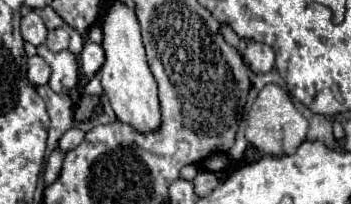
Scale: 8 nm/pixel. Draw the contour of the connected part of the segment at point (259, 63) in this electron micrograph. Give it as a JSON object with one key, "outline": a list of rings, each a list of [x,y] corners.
{"outline":[[[247,41],[243,57],[245,57],[245,61],[247,61],[247,65],[251,67],[253,73],[269,73],[275,65],[275,53],[265,43]]]}

